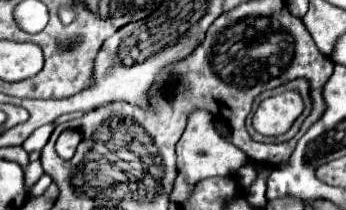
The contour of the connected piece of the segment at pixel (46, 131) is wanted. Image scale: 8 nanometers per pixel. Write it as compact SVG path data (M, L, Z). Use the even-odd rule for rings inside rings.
M44 125L44 127L40 127L40 129L36 129L30 137L28 137L28 141L24 141L24 149L28 151L28 153L32 153L32 151L40 151L46 143L48 143L48 139L50 139L50 133L54 131L54 125Z

